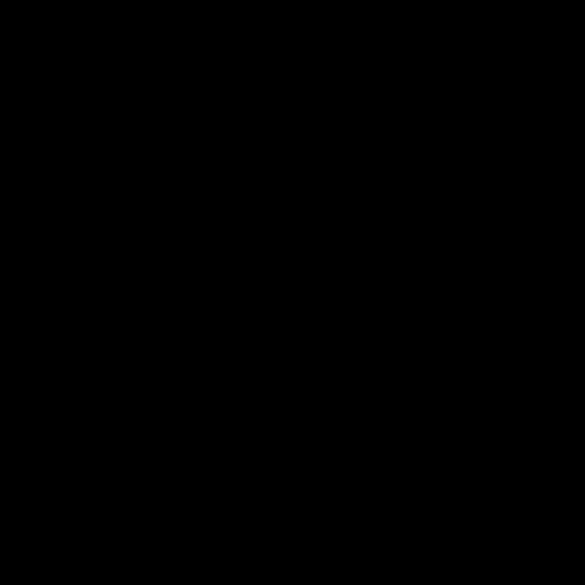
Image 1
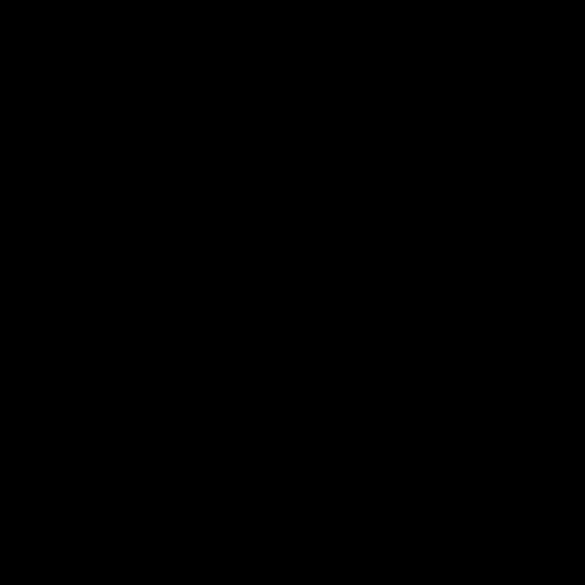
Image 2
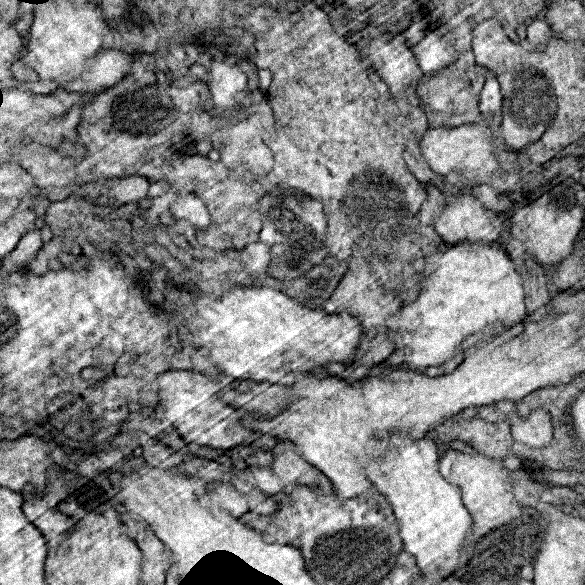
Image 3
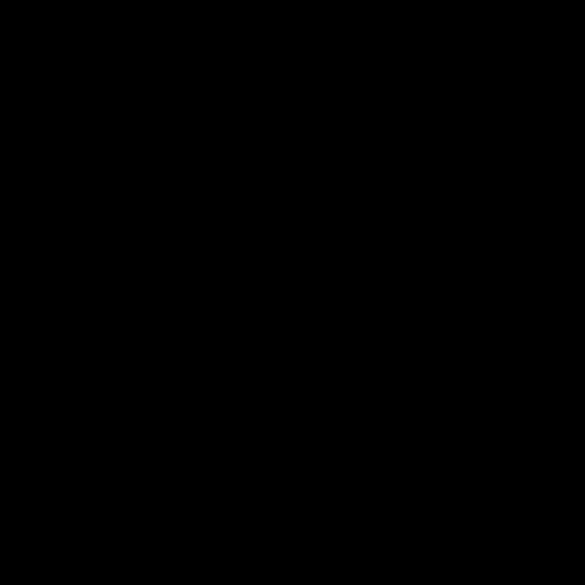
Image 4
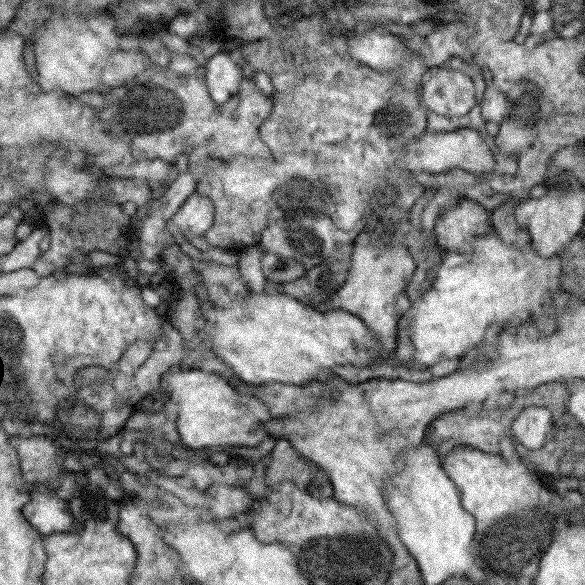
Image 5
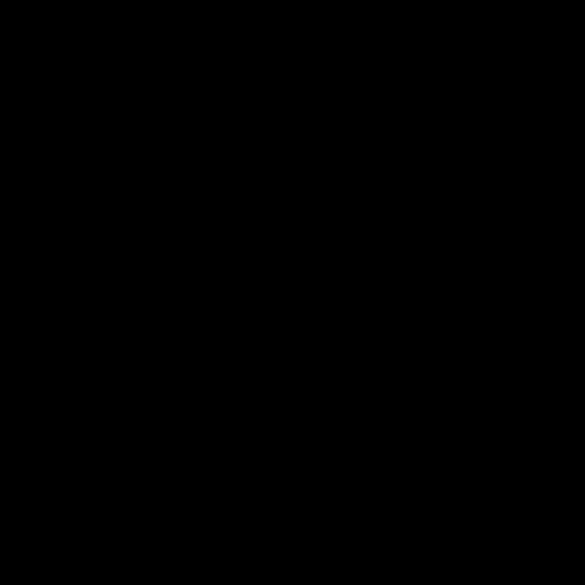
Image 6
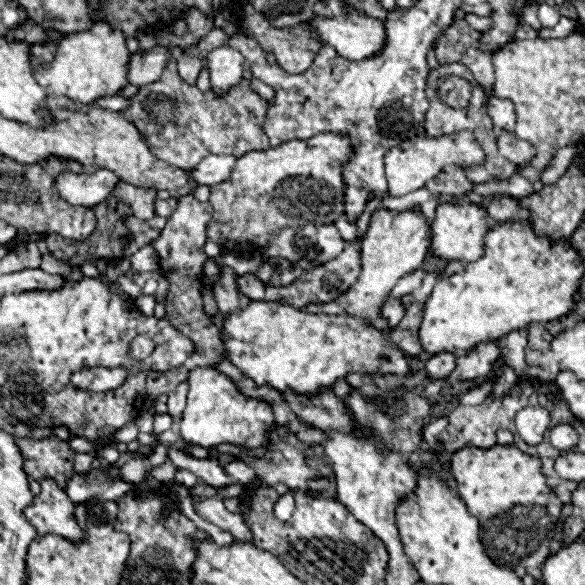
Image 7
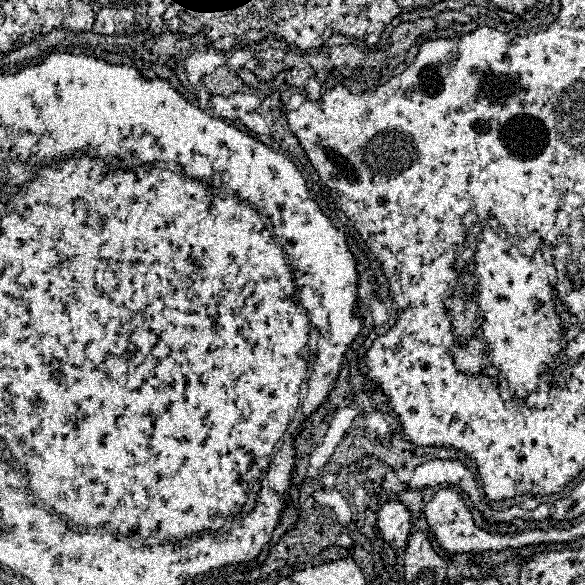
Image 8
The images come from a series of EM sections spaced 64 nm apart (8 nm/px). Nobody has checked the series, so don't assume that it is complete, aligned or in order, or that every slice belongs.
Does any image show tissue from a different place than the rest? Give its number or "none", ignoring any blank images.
8

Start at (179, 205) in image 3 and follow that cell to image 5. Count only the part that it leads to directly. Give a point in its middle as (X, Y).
(193, 220)

